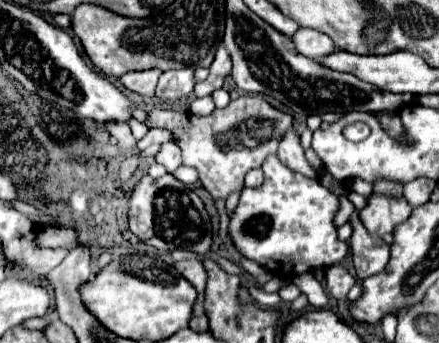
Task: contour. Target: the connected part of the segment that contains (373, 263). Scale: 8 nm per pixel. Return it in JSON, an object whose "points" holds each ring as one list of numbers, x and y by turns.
{"points":[[354,212,348,218,348,224,352,226,352,236,350,236,350,250,354,258,354,268,360,280,378,274,384,270,384,264,390,258,390,246,382,240,372,236,364,224,358,218,358,212]]}

